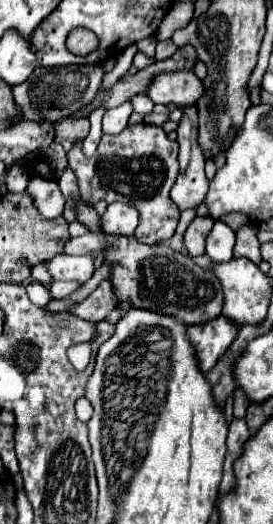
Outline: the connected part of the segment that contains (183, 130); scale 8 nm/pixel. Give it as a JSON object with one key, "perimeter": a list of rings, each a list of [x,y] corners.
{"perimeter":[[[189,105],[183,109],[183,117],[177,127],[179,143],[179,163],[181,171],[171,187],[173,203],[185,211],[203,203],[205,191],[209,191],[209,181],[205,177],[205,159],[197,143],[197,109]]]}

